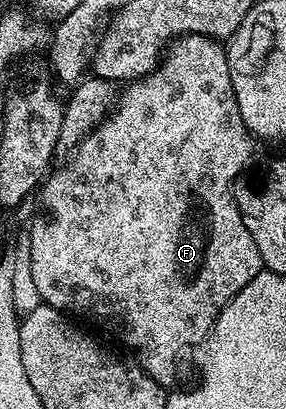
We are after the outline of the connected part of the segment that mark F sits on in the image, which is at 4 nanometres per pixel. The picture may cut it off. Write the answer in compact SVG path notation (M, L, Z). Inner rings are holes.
M183 34L168 47L160 65L152 73L123 87L118 105L88 137L81 140L71 155L72 162L66 163L61 170L53 169L43 183L44 206L48 214L40 214L33 220L30 233L30 269L34 272L34 284L38 288L41 303L52 306L65 316L76 320L85 318L109 330L122 345L129 346L136 353L135 361L159 386L172 388L176 382L176 357L180 350L187 346L199 347L226 303L235 294L242 292L242 288L246 288L246 284L250 284L250 280L254 280L254 276L258 276L262 269L258 244L252 239L246 214L240 211L236 194L232 191L236 177L252 158L252 142L253 135L249 134L242 120L242 112L238 112L238 100L230 80L227 49L217 39L207 38L205 34Z

